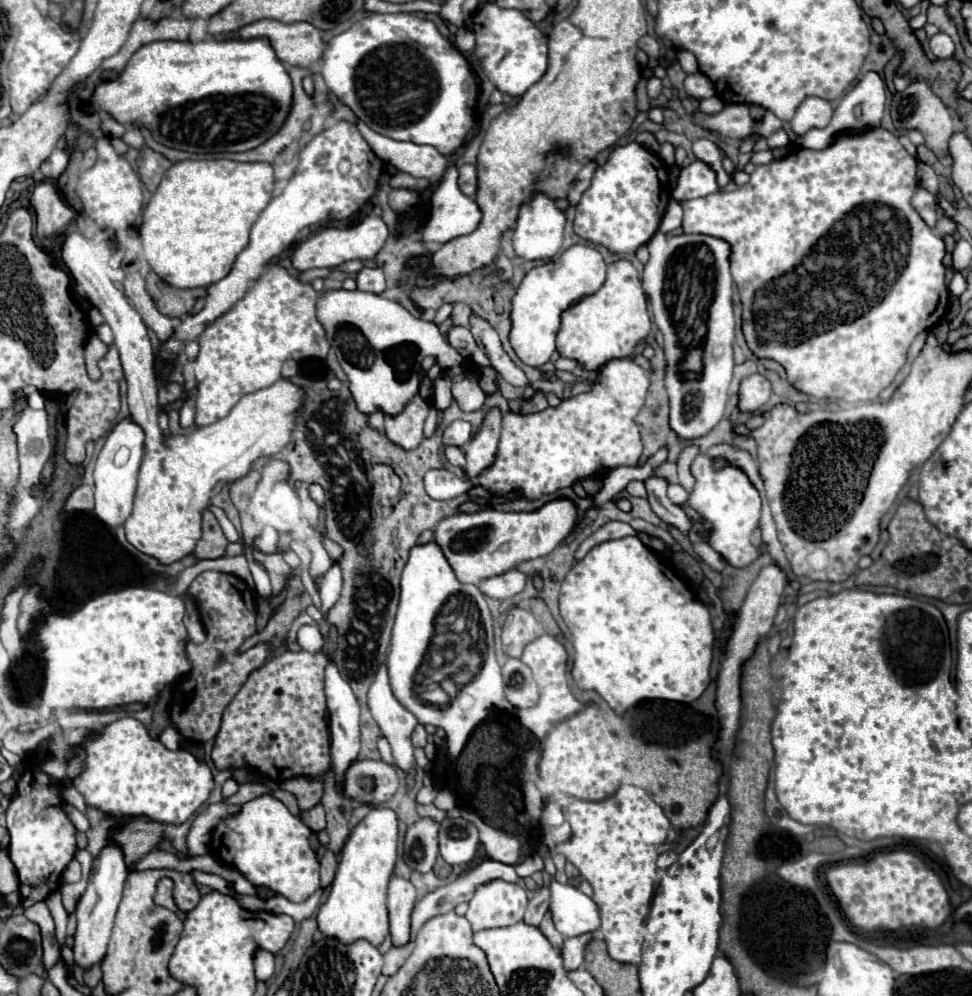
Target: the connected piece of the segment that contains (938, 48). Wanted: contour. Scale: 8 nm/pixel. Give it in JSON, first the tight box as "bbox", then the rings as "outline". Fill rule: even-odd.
{"bbox":[929,33,955,59],"outline":[[[945,33],[933,35],[933,37],[929,39],[929,47],[931,47],[931,51],[933,51],[939,59],[949,59],[949,57],[953,57],[953,53],[955,53],[955,45],[953,45],[951,37],[945,35]]]}

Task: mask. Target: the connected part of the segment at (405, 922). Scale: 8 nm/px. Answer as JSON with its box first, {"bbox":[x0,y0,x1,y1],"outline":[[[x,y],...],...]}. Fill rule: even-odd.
{"bbox":[387,875,415,945],"outline":[[[393,875],[387,887],[387,909],[391,923],[391,937],[395,945],[409,941],[409,919],[415,905],[415,887],[411,881]]]}

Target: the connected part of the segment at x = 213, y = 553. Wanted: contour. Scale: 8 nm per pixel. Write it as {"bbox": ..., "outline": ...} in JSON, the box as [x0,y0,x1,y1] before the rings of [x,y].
{"bbox":[193,509,229,561],"outline":[[[207,509],[203,513],[203,537],[199,539],[193,555],[203,561],[203,559],[219,559],[225,555],[229,541],[225,539],[219,521],[215,519],[215,515]]]}

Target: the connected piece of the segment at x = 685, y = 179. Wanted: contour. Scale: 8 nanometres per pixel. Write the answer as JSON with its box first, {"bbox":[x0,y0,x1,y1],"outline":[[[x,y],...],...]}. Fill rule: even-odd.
{"bbox":[671,161,717,203],"outline":[[[693,161],[689,167],[683,167],[677,179],[677,187],[673,189],[671,197],[679,203],[695,199],[695,197],[705,197],[715,193],[717,179],[715,173],[703,163],[703,161]]]}

